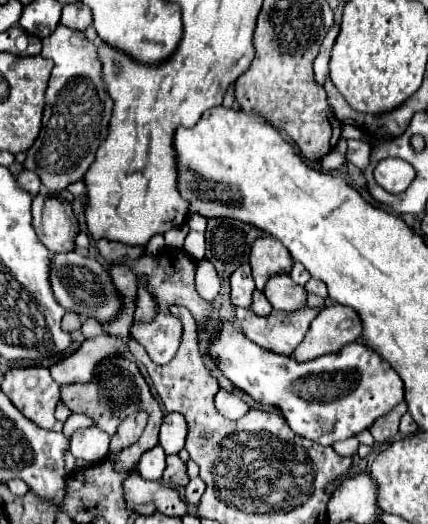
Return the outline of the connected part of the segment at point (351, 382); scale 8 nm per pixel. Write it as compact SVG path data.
M231 322L213 328L211 334L209 354L221 374L255 402L279 408L295 434L321 446L331 446L359 434L403 400L403 380L399 374L379 354L359 342L335 354L297 362L293 356L279 356L253 344Z

